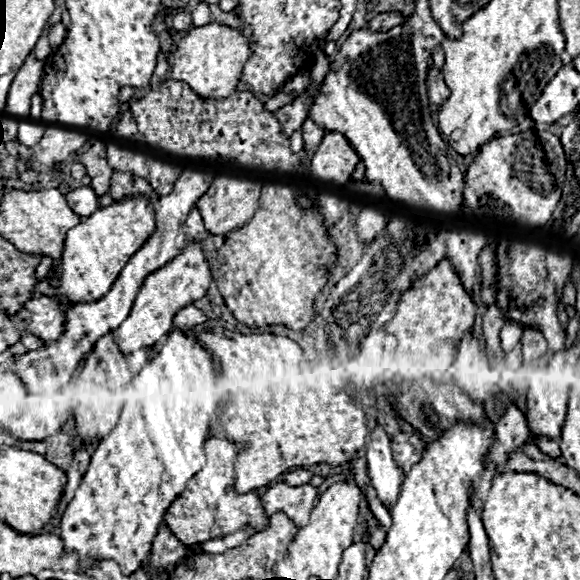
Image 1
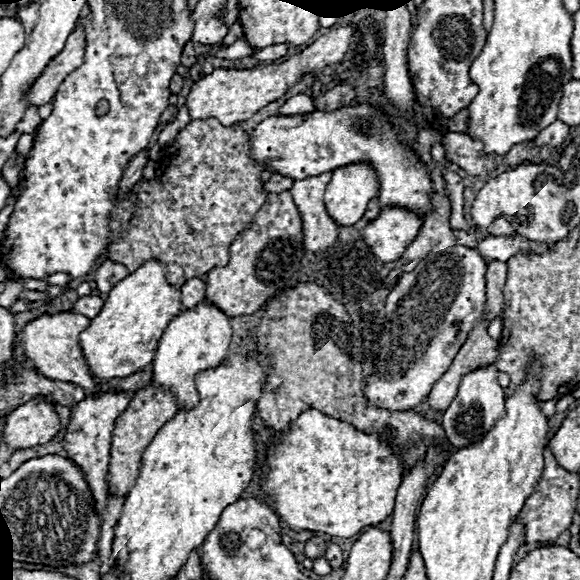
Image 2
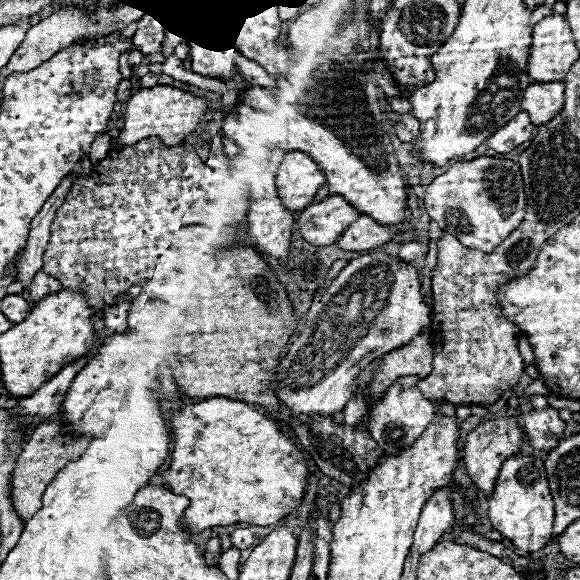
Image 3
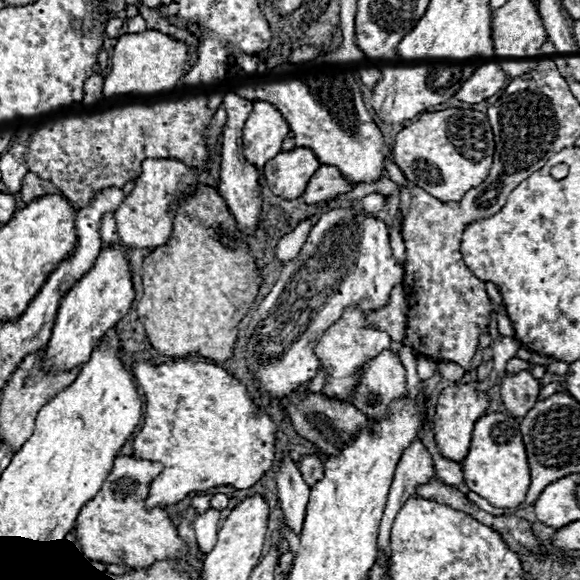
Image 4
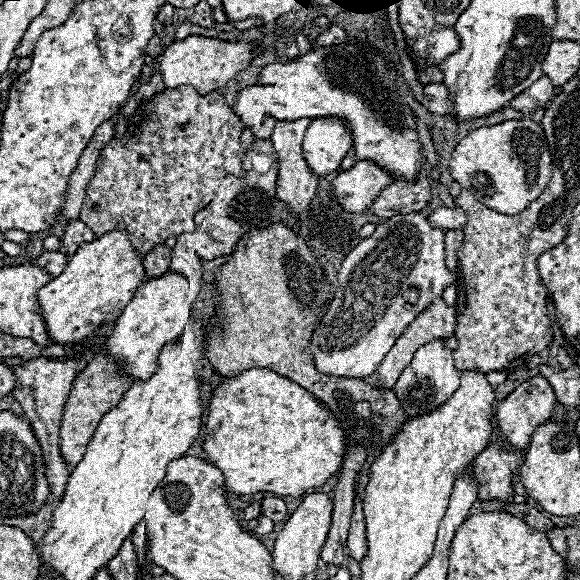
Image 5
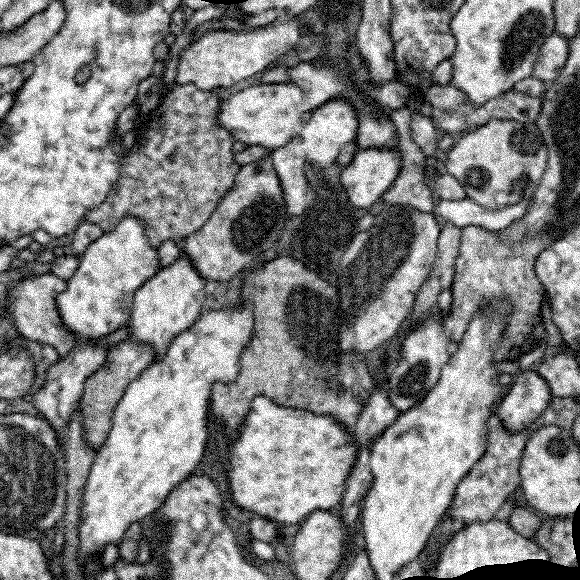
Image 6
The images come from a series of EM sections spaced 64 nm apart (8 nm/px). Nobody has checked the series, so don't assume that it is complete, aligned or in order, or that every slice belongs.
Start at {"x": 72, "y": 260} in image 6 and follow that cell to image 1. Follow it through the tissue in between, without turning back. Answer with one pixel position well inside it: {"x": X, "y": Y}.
{"x": 84, "y": 201}

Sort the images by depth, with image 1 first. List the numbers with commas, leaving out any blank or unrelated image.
1, 4, 3, 5, 2, 6

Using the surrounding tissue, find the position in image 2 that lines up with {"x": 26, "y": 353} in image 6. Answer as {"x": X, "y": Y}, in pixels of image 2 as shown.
{"x": 57, "y": 395}

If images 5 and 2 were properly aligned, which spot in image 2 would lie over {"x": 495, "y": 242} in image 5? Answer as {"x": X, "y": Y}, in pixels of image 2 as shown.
{"x": 537, "y": 273}

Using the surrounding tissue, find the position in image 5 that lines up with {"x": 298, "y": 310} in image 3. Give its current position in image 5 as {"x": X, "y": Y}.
{"x": 324, "y": 279}

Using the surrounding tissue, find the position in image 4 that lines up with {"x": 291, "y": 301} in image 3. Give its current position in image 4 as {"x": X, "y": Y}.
{"x": 262, "y": 258}

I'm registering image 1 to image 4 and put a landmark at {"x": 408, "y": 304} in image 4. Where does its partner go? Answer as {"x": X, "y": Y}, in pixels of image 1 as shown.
{"x": 495, "y": 269}

